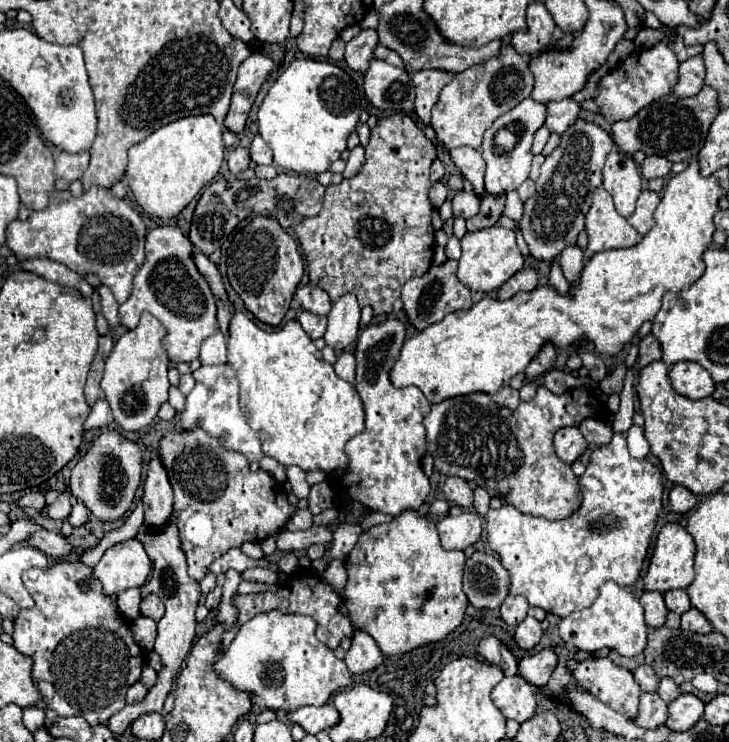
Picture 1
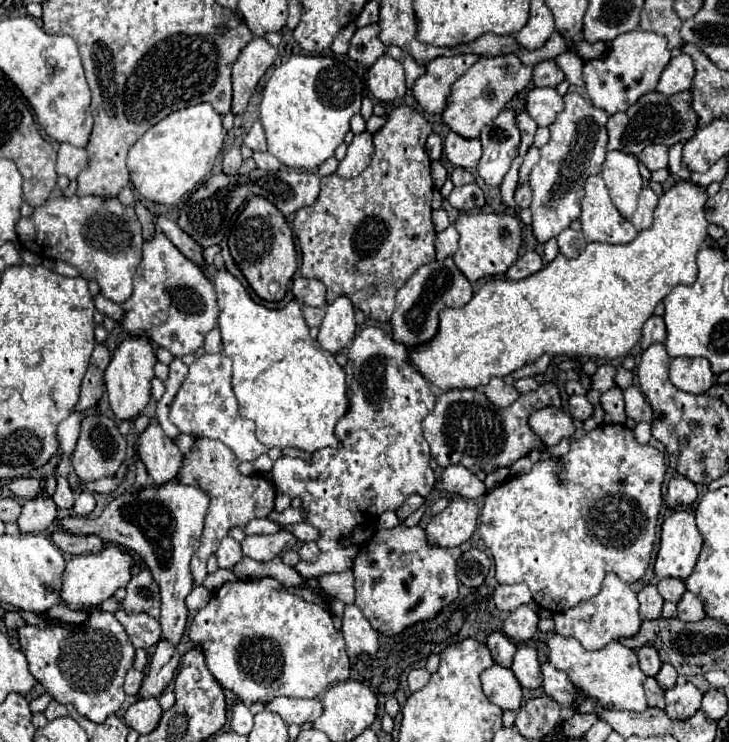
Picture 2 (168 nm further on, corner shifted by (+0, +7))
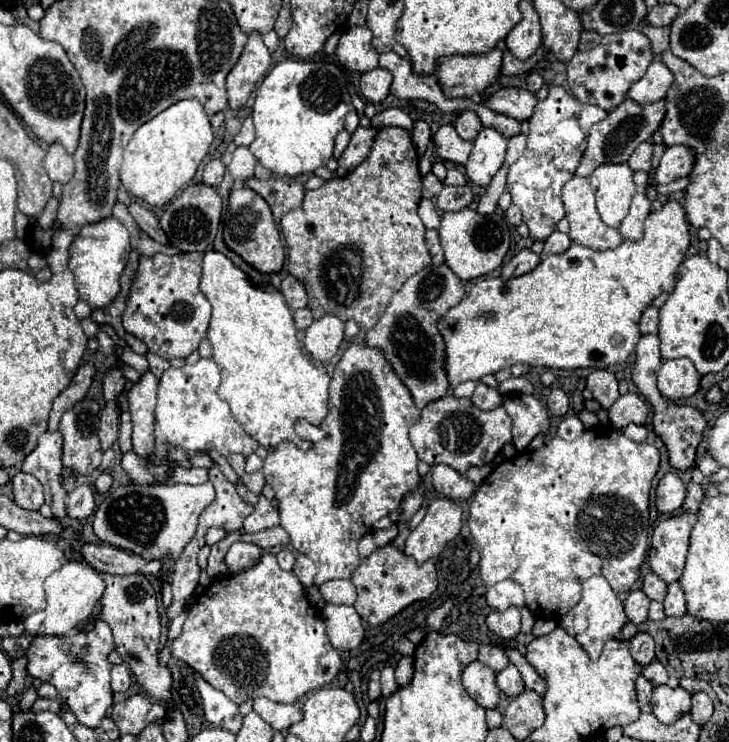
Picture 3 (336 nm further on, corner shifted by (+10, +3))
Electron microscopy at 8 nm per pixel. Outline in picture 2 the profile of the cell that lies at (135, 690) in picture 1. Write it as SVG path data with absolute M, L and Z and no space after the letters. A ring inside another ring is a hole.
M129 669L125 675L125 693L127 695L137 695L139 687L143 683L143 673L137 669Z

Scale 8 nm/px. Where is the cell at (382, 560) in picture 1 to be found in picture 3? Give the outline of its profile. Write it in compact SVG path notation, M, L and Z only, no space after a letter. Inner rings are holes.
M385 545L373 551L369 557L363 557L359 567L351 573L351 583L357 589L357 601L355 611L361 619L365 619L369 625L383 625L393 615L401 613L405 607L413 605L415 601L425 601L437 591L437 561L429 559L423 565L417 565L413 557L405 555L395 545Z

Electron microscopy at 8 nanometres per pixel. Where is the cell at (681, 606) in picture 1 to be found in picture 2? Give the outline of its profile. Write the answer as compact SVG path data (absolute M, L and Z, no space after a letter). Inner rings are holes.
M661 579L657 583L657 589L659 589L659 593L661 593L661 597L665 601L677 603L681 599L681 595L685 593L687 587L685 587L685 583L681 579Z

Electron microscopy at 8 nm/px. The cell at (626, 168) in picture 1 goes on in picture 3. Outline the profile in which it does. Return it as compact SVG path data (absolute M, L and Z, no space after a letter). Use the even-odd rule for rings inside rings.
M605 163L589 175L589 183L595 191L597 211L603 223L609 227L619 227L629 213L631 197L637 193L633 171L629 171L627 163Z

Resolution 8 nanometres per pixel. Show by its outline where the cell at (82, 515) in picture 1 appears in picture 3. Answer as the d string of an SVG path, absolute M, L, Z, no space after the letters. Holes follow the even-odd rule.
M77 485L71 493L67 493L67 515L71 519L85 519L93 513L95 499L93 489L87 485Z

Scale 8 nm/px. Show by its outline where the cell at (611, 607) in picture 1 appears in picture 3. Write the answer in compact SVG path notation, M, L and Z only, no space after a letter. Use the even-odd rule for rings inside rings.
M595 575L583 583L581 601L567 615L563 615L559 619L559 627L565 629L571 637L575 637L581 643L581 647L585 649L585 653L589 655L589 659L593 659L593 661L601 655L601 649L609 639L619 637L625 623L627 623L627 615L623 609L623 601L611 589L607 579L601 575Z

